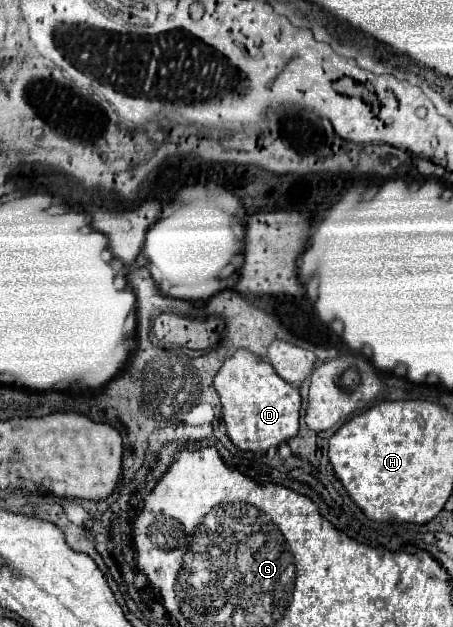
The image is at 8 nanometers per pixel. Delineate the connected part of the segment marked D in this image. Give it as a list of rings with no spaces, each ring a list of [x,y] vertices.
[[[239,348],[231,358],[223,362],[215,374],[213,386],[223,406],[221,418],[227,426],[227,436],[241,450],[269,450],[297,434],[301,410],[299,390],[281,380],[267,360]]]

